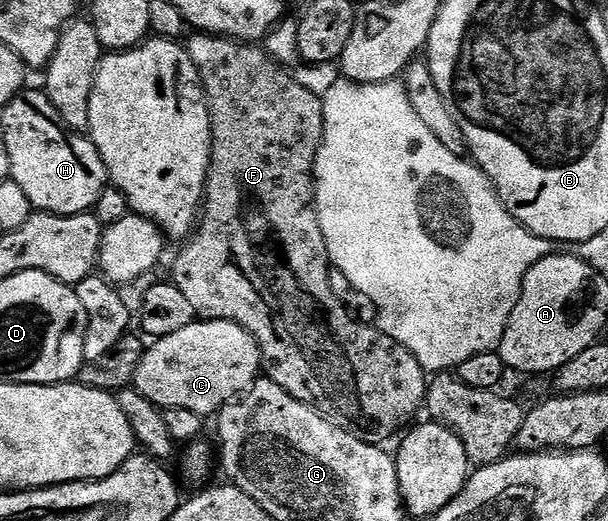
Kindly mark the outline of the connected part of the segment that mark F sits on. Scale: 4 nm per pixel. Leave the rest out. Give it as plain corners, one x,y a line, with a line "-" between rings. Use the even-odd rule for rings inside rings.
200,31
194,32
192,36
193,38
187,41
187,48
189,57
197,68
197,74
201,77
205,99
209,102
209,114
213,120
213,154
205,184
203,216
192,236
180,246
181,254
173,261
172,284
177,285
179,291
183,291
183,296
189,300
198,318
207,321
234,321
246,329
261,348
261,363
268,380
279,383
279,387
283,387
287,395
299,399
305,405
312,405
318,413
331,421
336,421
341,429
348,429
350,433
364,435
369,439
389,437
396,429
404,430
414,420
412,417
416,415
417,408
420,410
425,404
427,388
425,368
421,366
419,359
415,359
415,355
411,355
411,351
407,351
407,347
403,347
403,343
395,343
395,339
388,337
382,329
377,328
376,324
364,325
363,322
356,321
345,310
348,309
346,302
340,301
331,291
329,282
331,262
327,243
323,239
323,231
319,227
317,218
313,180
313,165
317,162
317,152
325,134
325,107
322,98
307,91
307,87
296,81
289,70
281,68
260,44
235,41

